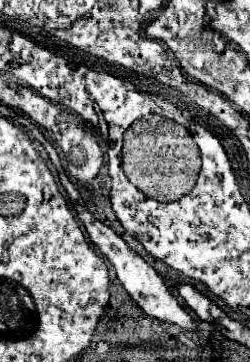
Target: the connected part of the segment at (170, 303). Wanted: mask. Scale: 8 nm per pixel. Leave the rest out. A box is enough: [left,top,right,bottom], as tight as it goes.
[95,225,199,331]

